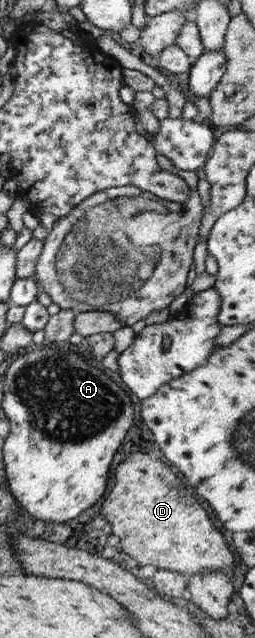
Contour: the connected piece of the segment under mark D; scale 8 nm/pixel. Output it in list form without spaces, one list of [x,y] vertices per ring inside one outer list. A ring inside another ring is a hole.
[[[143,452],[129,454],[117,468],[113,476],[113,488],[101,504],[101,516],[105,518],[105,530],[109,530],[119,540],[119,548],[130,556],[140,567],[152,565],[155,569],[167,569],[189,576],[207,571],[230,572],[232,556],[225,538],[207,518],[207,512],[191,496],[191,488],[181,484],[181,480],[159,460],[151,460]]]

